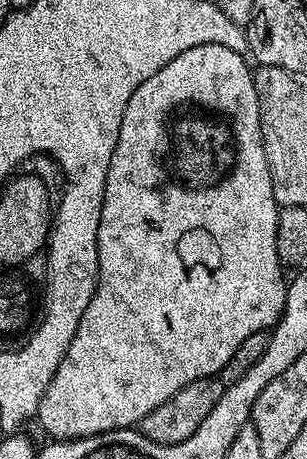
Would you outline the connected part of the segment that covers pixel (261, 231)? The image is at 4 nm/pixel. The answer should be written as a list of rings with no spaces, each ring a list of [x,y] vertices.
[[[204,43],[200,47],[192,47],[192,51],[184,51],[184,55],[176,55],[176,59],[172,59],[172,63],[168,63],[168,67],[160,67],[160,71],[156,71],[156,75],[152,75],[152,79],[140,83],[140,87],[136,87],[136,95],[132,95],[132,99],[128,99],[128,107],[124,107],[124,119],[120,123],[120,135],[116,139],[116,147],[112,151],[112,163],[108,163],[108,179],[104,183],[104,199],[102,200],[100,227],[98,228],[98,286],[92,295],[92,303],[88,303],[88,307],[84,310],[84,319],[80,319],[80,327],[76,327],[76,335],[72,335],[72,343],[68,343],[68,351],[64,355],[64,359],[56,367],[56,375],[52,375],[52,379],[38,404],[36,421],[42,424],[44,432],[51,433],[49,435],[51,438],[75,441],[78,437],[91,437],[97,433],[107,433],[113,429],[129,429],[137,426],[144,419],[144,415],[148,415],[148,411],[160,407],[160,403],[168,403],[168,399],[172,399],[176,395],[176,391],[188,387],[188,383],[192,383],[196,379],[204,379],[209,373],[221,374],[224,363],[228,363],[228,359],[232,359],[236,347],[240,347],[240,343],[244,343],[244,339],[248,339],[248,335],[256,335],[259,331],[273,330],[275,324],[282,318],[282,312],[286,305],[284,302],[284,277],[282,281],[284,266],[276,251],[276,227],[278,226],[280,206],[272,191],[272,175],[268,167],[266,152],[262,146],[264,102],[258,98],[254,77],[250,74],[245,60],[247,61],[247,58],[243,54],[232,51],[229,47],[220,47],[220,43]]]

